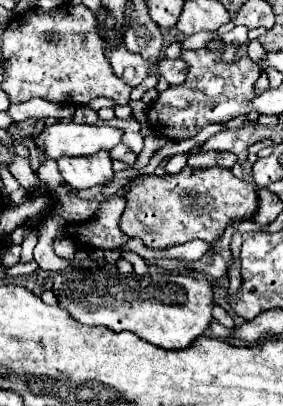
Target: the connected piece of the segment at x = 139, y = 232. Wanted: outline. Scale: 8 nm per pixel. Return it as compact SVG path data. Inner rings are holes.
M184 166L178 174L164 174L164 176L140 174L128 182L128 190L124 198L126 198L126 208L118 222L120 230L130 238L140 238L152 250L166 250L170 246L184 244L196 238L212 242L218 236L222 236L222 232L232 220L248 220L258 208L258 194L254 186L236 178L232 170L220 166L212 166L212 168Z

